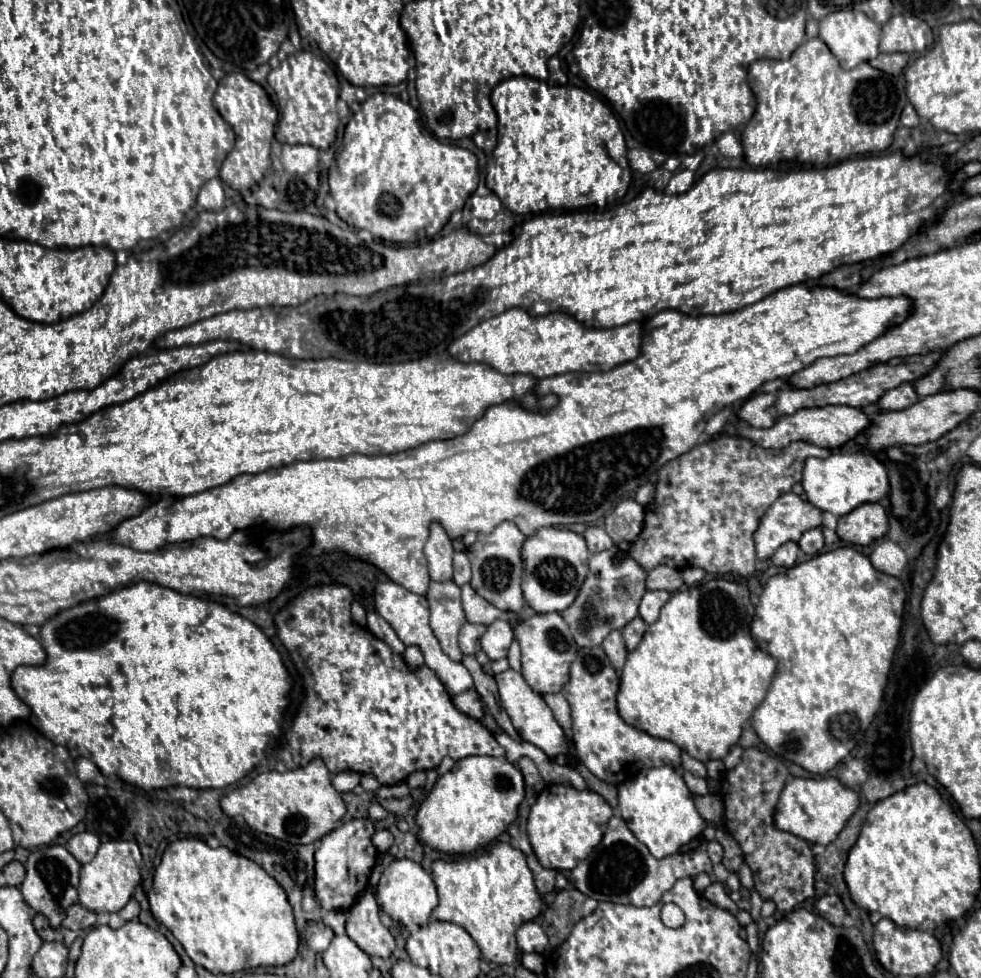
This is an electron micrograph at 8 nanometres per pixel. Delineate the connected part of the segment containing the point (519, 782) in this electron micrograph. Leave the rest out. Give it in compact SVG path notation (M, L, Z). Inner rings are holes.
M471 755L465 759L459 759L451 771L441 775L427 795L427 799L421 803L417 811L417 825L419 825L419 841L431 845L433 849L445 851L445 853L471 853L479 847L489 845L493 839L497 839L507 825L517 817L517 807L525 797L525 781L519 767L505 757L489 757L489 755Z

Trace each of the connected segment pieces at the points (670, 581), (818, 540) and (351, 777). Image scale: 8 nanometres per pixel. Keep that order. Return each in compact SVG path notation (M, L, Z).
M655 567L647 573L647 589L663 589L675 593L683 587L683 575L679 569Z
M819 527L809 529L809 531L799 539L799 547L801 547L801 551L805 551L805 553L809 553L809 555L819 553L819 551L823 549L823 533L821 533L821 529L819 529Z
M343 771L343 773L335 775L335 777L331 779L331 783L333 783L333 787L335 787L339 793L349 793L349 791L353 791L353 789L359 785L359 779L361 779L359 773L355 773L355 771Z

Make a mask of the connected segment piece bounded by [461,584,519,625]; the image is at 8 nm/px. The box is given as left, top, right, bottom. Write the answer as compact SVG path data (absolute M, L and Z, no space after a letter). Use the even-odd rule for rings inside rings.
M469 584L461 587L461 601L469 623L489 625L493 619L507 619L507 621L519 619L515 613L505 613L505 611L495 609L481 595L477 595Z

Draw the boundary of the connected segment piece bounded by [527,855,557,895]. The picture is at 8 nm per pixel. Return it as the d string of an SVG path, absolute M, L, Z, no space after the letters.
M527 855L527 863L529 863L529 869L533 871L537 891L539 891L541 895L551 893L551 891L555 889L555 875L557 875L557 871L555 871L555 869L545 869L545 867L541 867L541 863L537 861L535 855Z

